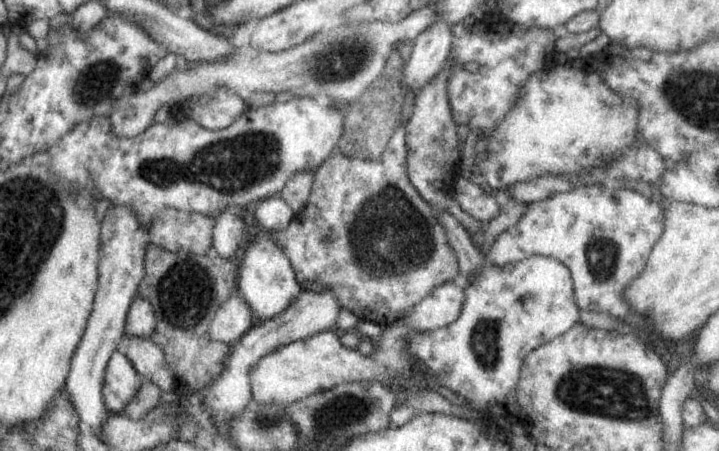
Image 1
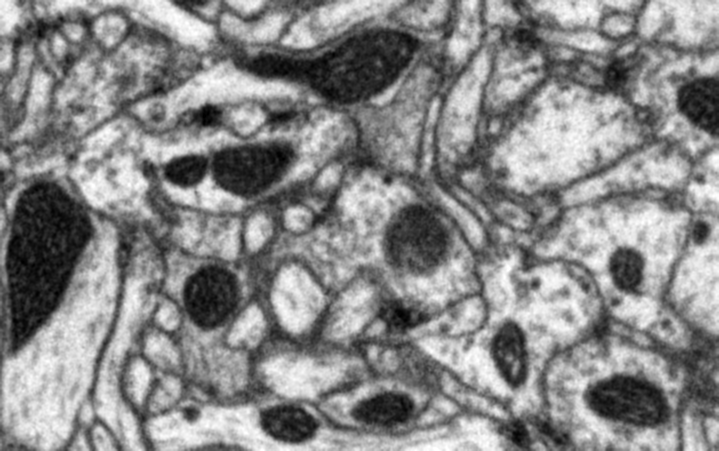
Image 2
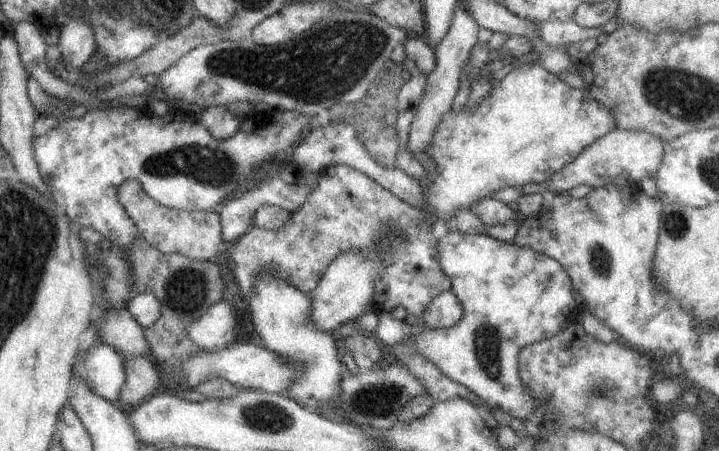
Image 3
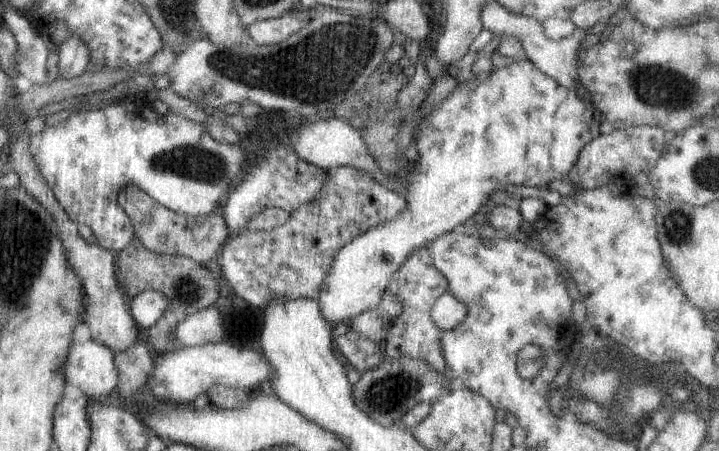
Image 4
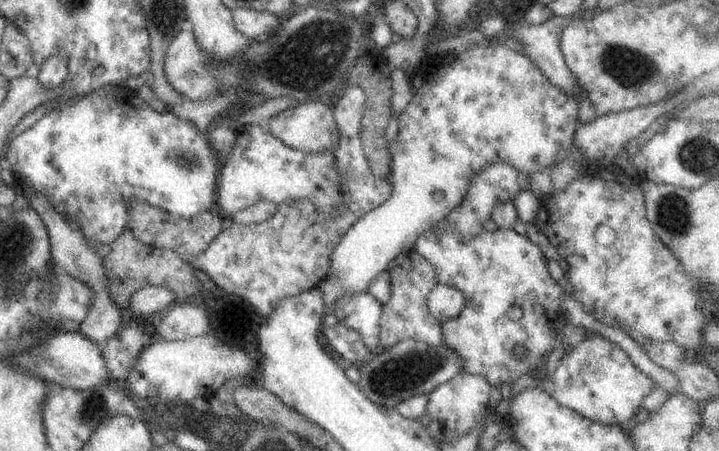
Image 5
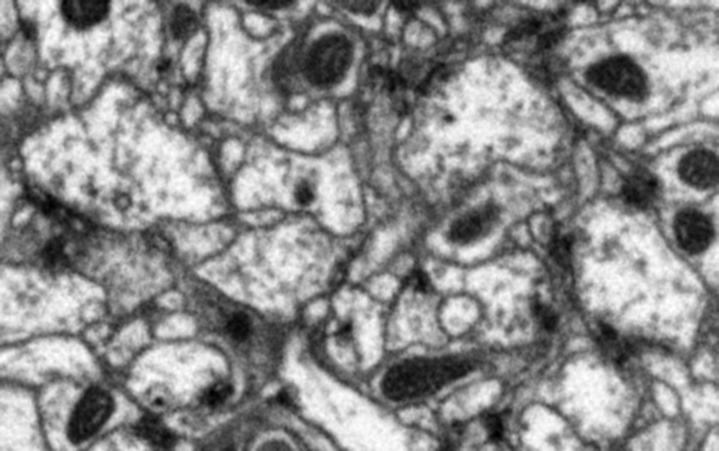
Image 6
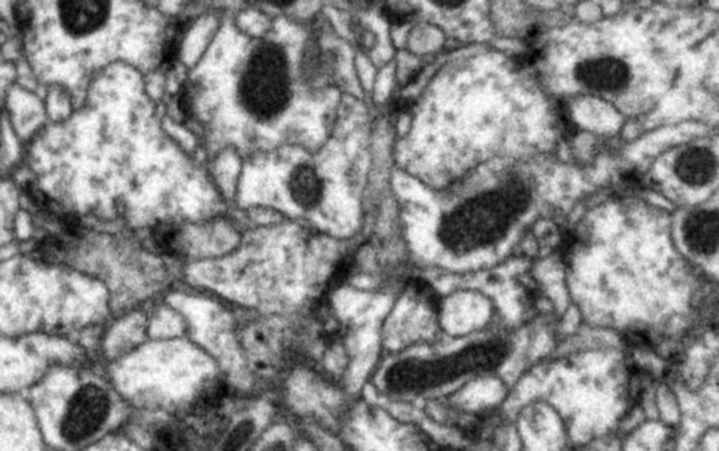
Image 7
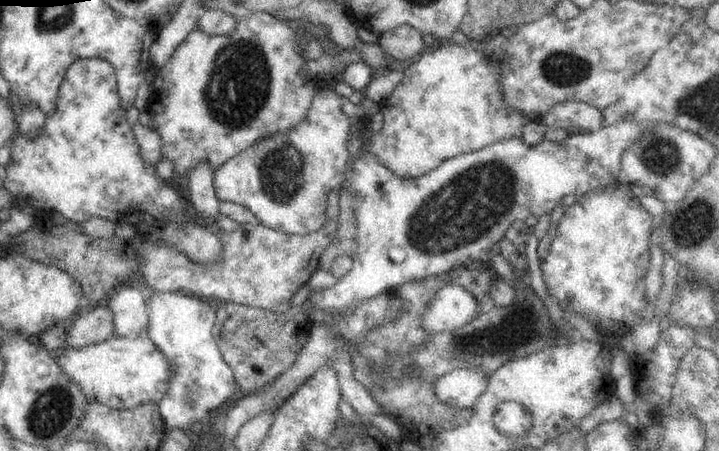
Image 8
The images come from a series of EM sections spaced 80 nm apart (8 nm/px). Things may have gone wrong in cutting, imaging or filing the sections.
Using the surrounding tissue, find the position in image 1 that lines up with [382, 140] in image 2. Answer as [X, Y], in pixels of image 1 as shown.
[355, 135]

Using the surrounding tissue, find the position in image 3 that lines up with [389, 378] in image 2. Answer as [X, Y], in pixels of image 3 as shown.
[364, 373]

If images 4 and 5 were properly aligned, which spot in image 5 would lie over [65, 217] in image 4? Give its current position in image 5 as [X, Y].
[56, 215]

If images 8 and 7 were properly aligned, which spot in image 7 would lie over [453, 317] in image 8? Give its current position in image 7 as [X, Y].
[480, 319]

